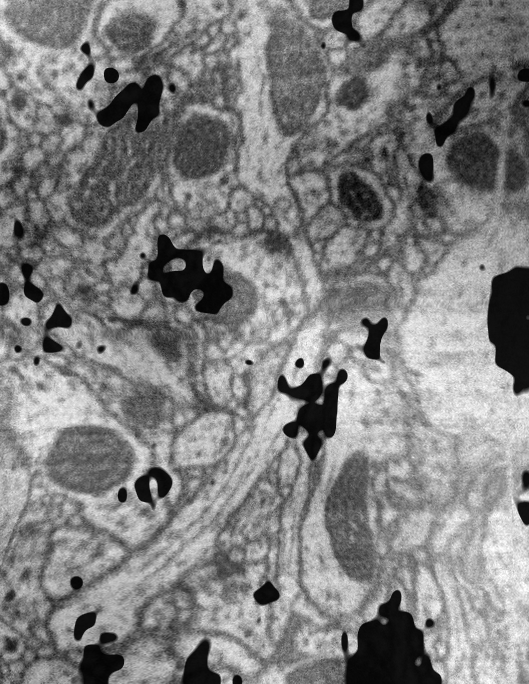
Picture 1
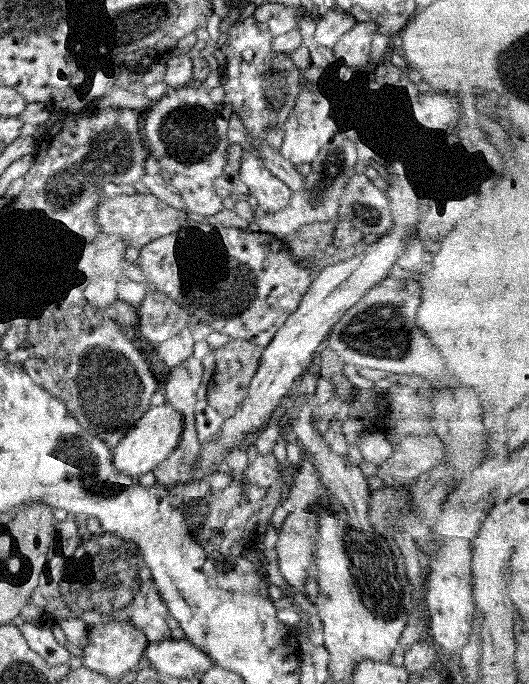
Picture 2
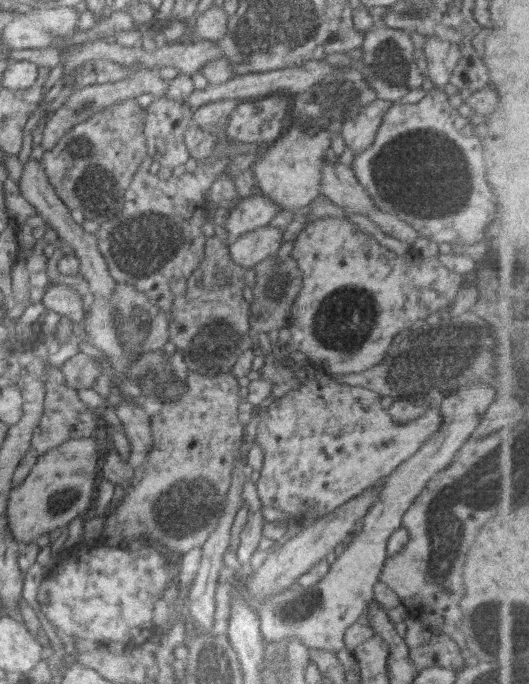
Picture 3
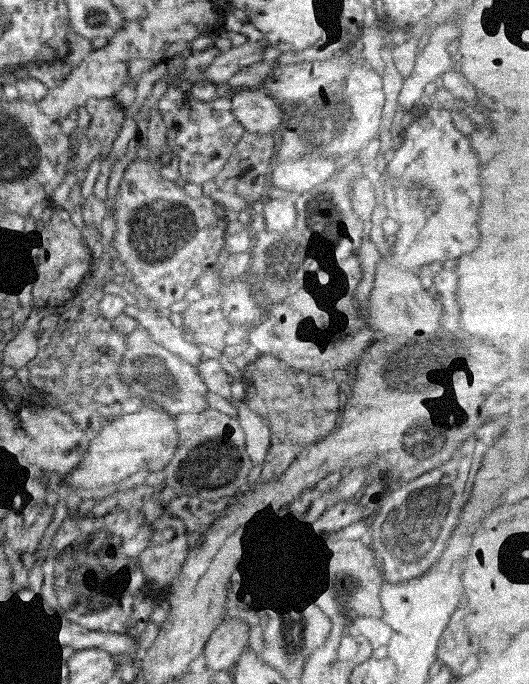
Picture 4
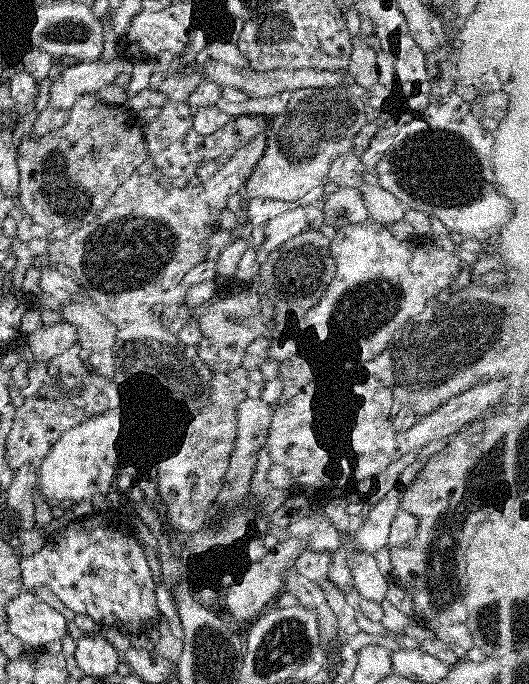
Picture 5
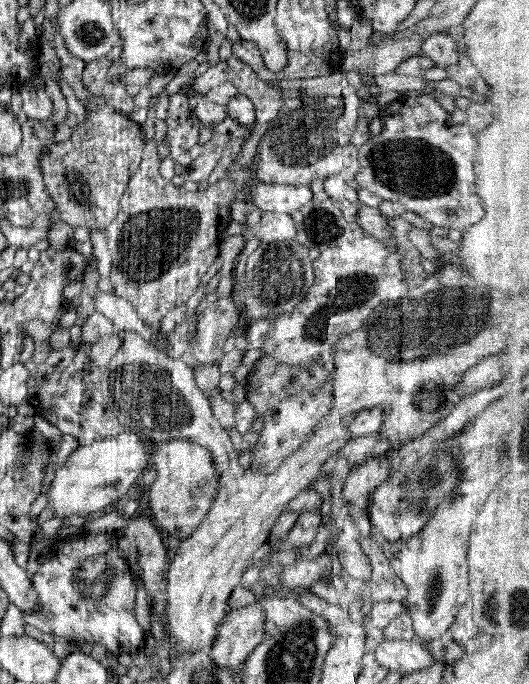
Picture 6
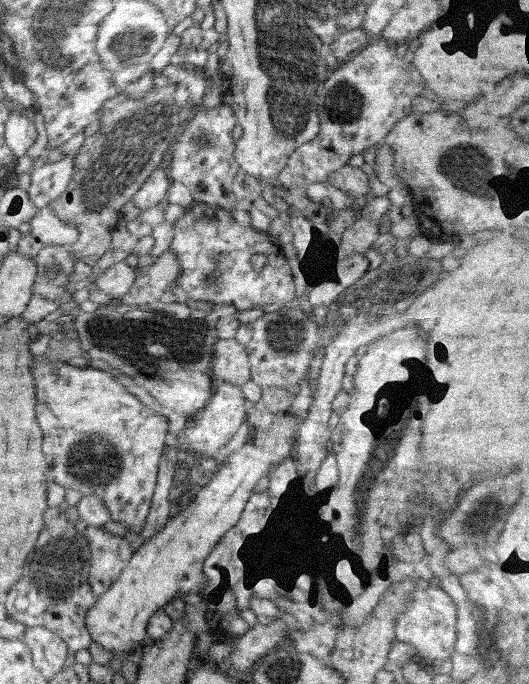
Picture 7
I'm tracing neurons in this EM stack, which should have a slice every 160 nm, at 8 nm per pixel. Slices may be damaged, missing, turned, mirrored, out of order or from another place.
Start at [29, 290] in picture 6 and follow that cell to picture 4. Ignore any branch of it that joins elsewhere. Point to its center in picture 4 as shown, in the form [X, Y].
[63, 263]

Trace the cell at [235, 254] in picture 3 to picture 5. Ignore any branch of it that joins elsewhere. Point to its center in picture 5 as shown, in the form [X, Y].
[279, 228]

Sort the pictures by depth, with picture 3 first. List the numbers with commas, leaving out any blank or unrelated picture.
3, 5, 6, 4, 2, 1, 7

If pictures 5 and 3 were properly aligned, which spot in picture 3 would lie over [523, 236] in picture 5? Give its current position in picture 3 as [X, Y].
[504, 249]

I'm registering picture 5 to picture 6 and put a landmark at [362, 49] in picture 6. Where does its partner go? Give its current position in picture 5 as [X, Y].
[368, 63]

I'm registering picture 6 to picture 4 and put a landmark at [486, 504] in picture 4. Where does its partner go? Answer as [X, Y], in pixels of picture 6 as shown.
[491, 472]

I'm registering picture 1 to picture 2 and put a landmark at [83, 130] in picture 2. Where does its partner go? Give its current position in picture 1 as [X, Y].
[99, 137]

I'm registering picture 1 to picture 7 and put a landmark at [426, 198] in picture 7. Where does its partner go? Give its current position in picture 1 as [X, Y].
[423, 192]

